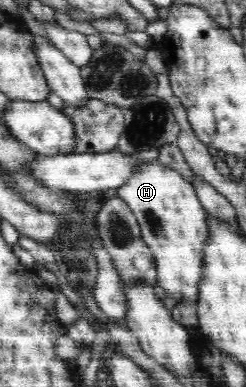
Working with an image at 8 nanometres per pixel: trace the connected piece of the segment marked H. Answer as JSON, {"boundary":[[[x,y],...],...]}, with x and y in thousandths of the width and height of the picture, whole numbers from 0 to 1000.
{"boundary":[[[638,413],[577,421],[549,447],[476,486],[472,509],[504,517],[549,553],[573,589],[573,612],[610,638],[642,700],[642,739],[671,760],[699,760],[720,780],[736,770],[801,780],[809,762],[809,724],[825,695],[825,641],[846,620],[841,548],[797,509],[793,486],[728,444],[650,424]]]}

